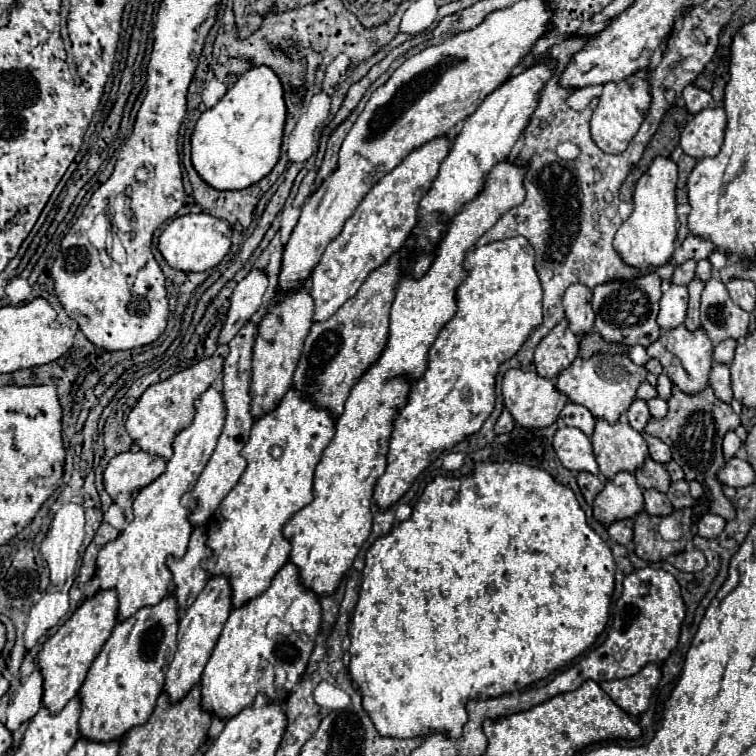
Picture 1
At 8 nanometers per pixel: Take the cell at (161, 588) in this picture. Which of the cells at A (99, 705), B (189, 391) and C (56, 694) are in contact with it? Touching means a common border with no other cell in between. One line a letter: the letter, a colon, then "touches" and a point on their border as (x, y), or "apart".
A: touches (144, 606)
B: touches (187, 425)
C: touches (117, 598)

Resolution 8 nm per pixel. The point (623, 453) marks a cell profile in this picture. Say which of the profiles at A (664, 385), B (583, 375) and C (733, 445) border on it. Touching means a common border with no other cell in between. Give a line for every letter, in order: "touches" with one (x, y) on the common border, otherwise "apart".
A: apart
B: touches (607, 421)
C: apart

